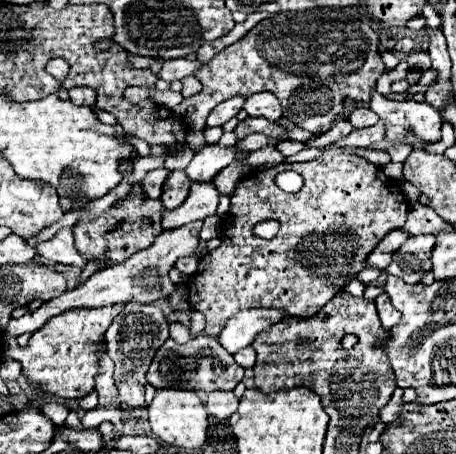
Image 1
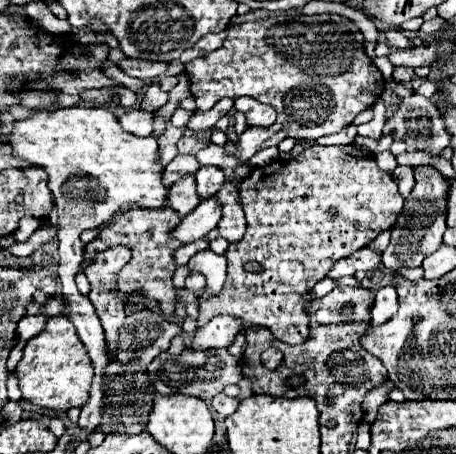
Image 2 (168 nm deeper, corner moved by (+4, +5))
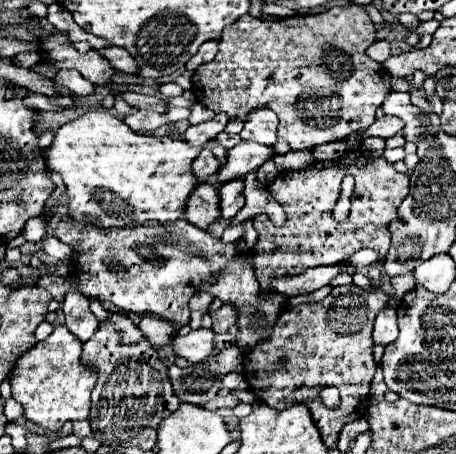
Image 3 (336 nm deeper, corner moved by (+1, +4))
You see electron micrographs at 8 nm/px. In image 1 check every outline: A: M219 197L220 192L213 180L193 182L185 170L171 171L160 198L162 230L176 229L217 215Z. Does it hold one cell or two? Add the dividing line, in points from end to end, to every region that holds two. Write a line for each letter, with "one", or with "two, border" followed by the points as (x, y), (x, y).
A: two, border (192, 181), (189, 186), (189, 193), (177, 207), (171, 209), (163, 208)

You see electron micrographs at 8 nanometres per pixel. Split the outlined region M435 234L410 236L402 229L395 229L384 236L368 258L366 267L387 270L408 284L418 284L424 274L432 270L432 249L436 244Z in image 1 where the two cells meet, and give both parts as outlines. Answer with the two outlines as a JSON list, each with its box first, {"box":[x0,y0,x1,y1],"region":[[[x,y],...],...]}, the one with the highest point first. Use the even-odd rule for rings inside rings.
[{"box":[365,228,410,270],"region":[[[401,228],[385,235],[384,239],[378,243],[374,250],[369,253],[368,258],[365,259],[366,267],[387,270],[388,265],[392,262],[393,254],[408,238],[410,238],[409,233],[402,231]]]},{"box":[387,234,436,284],"region":[[[435,234],[410,236],[405,239],[387,267],[389,275],[398,276],[408,284],[418,284],[424,274],[432,270],[432,249],[436,244]]]}]

